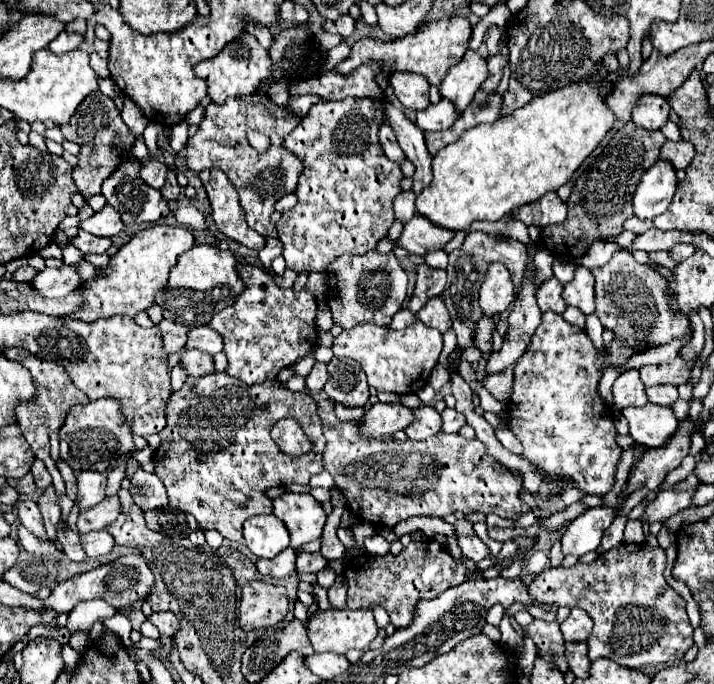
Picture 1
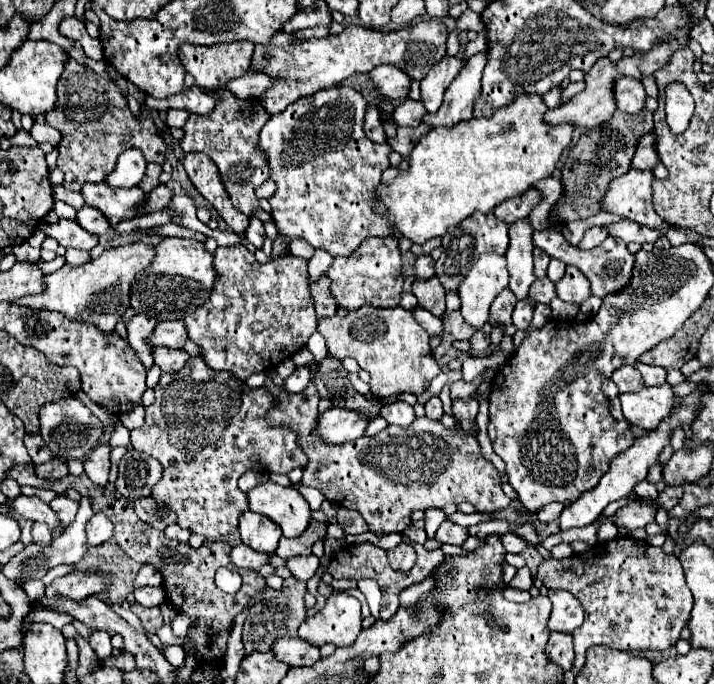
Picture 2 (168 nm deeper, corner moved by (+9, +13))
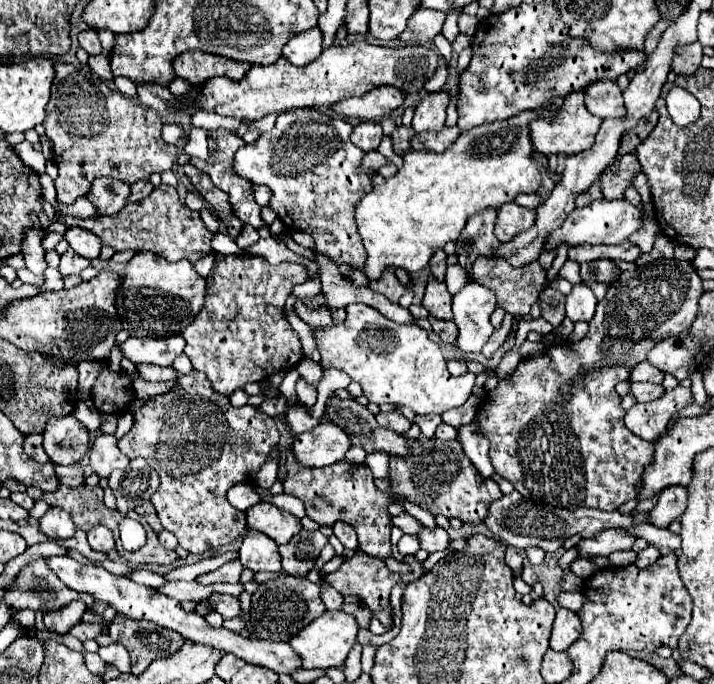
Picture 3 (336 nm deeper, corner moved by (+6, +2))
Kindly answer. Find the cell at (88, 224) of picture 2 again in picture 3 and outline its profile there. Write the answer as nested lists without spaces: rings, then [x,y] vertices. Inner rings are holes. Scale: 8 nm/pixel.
[[[74,226],[74,228],[68,228],[68,230],[66,230],[64,238],[68,240],[70,248],[72,248],[76,254],[82,254],[84,258],[98,258],[102,244],[100,244],[100,238],[98,238],[96,234],[88,232],[88,230],[84,230],[84,228]]]

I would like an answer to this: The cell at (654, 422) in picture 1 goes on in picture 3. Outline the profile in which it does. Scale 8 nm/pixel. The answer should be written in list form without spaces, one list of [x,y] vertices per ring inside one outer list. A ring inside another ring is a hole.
[[[676,386],[672,390],[666,390],[662,398],[648,402],[648,404],[636,404],[626,412],[626,426],[640,436],[642,440],[654,440],[664,434],[670,420],[684,408],[694,404],[690,388]]]

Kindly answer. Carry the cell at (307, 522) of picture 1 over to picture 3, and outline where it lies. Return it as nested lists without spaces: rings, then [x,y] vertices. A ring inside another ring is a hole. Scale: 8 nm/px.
[[[260,502],[252,508],[248,508],[246,520],[250,520],[252,530],[258,530],[258,532],[270,536],[276,544],[286,544],[302,528],[302,524],[296,516],[292,516],[272,504],[266,504],[266,502]]]

